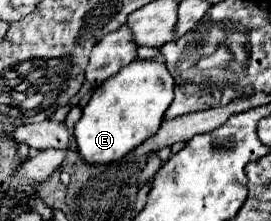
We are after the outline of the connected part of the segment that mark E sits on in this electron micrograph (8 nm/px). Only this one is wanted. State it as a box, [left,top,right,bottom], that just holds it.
[75,59,173,165]

